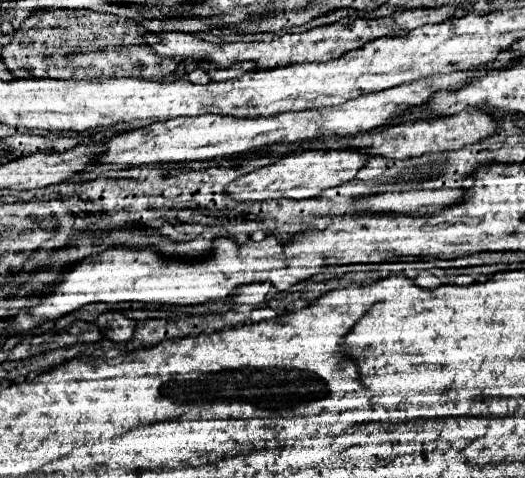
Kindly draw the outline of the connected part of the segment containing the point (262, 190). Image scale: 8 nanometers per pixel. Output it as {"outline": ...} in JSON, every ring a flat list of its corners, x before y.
{"outline":[[327,149,327,151,295,151,281,161,275,161,267,167,261,167,253,173,239,177,237,181,227,185,227,193,235,201,265,201,265,199,311,199,329,187,337,187,341,183,349,183,355,179,357,171,367,163,367,153,359,153,357,149]]}

